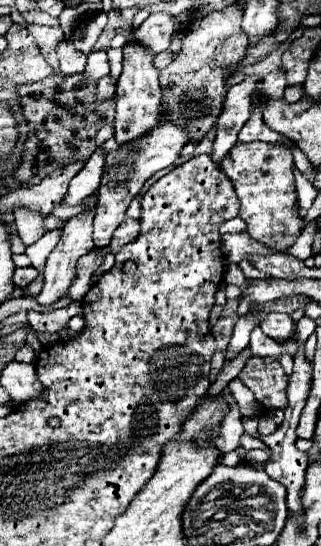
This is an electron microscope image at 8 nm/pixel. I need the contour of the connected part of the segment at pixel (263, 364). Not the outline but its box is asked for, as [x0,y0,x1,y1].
[239,358,287,410]

